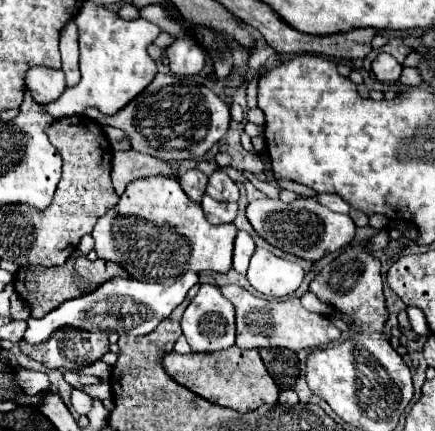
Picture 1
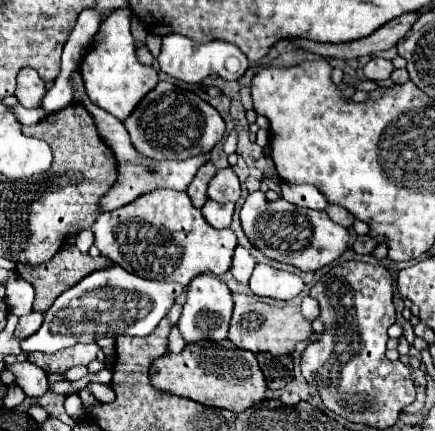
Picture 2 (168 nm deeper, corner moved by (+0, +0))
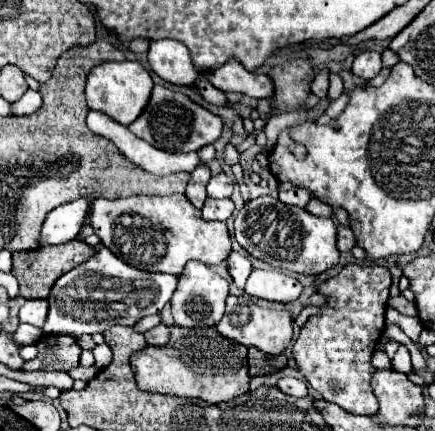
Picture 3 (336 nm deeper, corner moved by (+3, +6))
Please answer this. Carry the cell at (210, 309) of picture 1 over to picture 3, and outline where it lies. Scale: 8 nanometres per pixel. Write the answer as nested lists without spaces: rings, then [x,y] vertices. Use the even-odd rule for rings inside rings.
[[[188,262],[184,272],[178,276],[178,288],[172,296],[172,316],[176,326],[182,328],[196,328],[196,326],[216,326],[226,308],[226,298],[228,298],[228,282],[212,272],[206,264],[200,262]]]

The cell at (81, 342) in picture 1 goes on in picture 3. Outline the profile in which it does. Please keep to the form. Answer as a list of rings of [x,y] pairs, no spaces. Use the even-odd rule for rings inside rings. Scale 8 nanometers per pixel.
[[[44,336],[36,342],[38,356],[24,364],[24,370],[70,370],[78,366],[82,348],[70,336]]]

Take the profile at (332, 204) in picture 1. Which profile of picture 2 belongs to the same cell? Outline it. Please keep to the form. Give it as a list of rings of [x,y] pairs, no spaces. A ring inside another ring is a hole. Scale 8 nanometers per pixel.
[[[281,184],[281,196],[301,208],[315,208],[315,210],[325,210],[325,206],[329,202],[325,202],[325,196],[309,184],[301,184],[301,186],[293,186],[293,184]]]

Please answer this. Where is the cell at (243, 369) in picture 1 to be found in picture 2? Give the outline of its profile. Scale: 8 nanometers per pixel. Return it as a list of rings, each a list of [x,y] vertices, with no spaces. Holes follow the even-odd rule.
[[[223,340],[213,346],[187,344],[179,354],[163,354],[151,364],[149,380],[155,390],[189,398],[205,406],[225,408],[231,412],[243,412],[249,406],[265,400],[267,390],[267,382],[263,378],[255,354],[235,348],[229,340]]]

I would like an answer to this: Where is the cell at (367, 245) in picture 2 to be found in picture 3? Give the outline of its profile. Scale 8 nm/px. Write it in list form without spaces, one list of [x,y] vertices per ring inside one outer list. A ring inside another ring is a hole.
[[[338,226],[338,250],[340,252],[350,252],[356,246],[356,238],[350,228]]]

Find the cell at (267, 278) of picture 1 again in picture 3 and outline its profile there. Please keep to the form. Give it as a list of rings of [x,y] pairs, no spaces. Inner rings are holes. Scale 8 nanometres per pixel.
[[[252,270],[246,288],[250,296],[266,298],[272,302],[292,302],[300,296],[302,284],[282,270]]]

